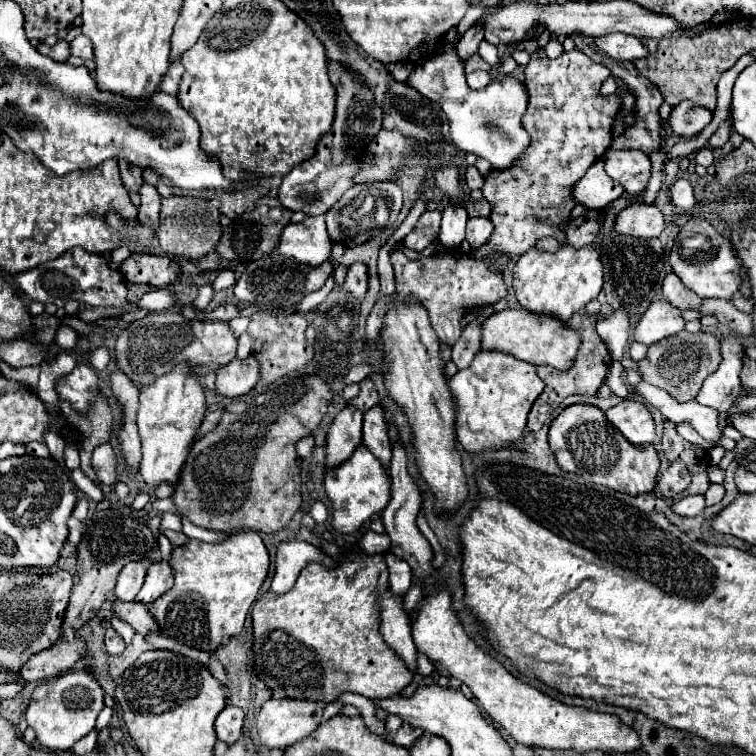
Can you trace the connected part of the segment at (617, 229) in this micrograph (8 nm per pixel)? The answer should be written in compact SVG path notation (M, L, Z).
M635 202L617 214L613 226L615 234L635 238L657 238L661 230L663 214L657 210L657 206L641 206Z

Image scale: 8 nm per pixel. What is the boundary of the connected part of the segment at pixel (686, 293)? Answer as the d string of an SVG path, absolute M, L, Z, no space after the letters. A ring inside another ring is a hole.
M673 272L667 274L663 280L663 296L669 304L677 306L679 310L689 310L689 308L697 310L701 308L701 302L703 302L695 292L685 288L685 284Z

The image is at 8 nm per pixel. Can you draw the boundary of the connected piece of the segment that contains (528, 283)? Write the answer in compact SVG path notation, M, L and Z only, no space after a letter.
M561 244L557 252L545 252L531 248L525 252L513 268L513 290L521 308L537 314L555 314L567 322L569 316L595 300L603 288L603 264L593 246L573 248Z

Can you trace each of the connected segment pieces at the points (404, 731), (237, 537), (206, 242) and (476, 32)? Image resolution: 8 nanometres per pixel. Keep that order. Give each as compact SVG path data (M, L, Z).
M401 724L401 728L399 728L399 730L395 732L395 736L393 736L393 742L399 744L399 746L403 746L403 748L411 748L413 742L415 742L419 736L423 736L423 730L421 730L421 728L413 728L413 726L409 726L409 724Z
M249 530L231 534L217 544L189 540L171 550L167 564L175 572L175 584L167 596L153 602L149 610L157 616L157 624L165 628L165 636L215 654L225 640L243 630L247 612L269 572L269 552L261 536Z
M171 196L161 204L159 232L157 240L165 254L175 254L183 258L201 258L215 250L215 244L221 238L221 212L207 198L193 196Z
M471 26L471 28L463 34L463 38L461 38L459 44L457 44L457 56L459 56L459 60L461 60L463 64L467 62L469 56L473 56L473 54L477 52L481 40L483 40L483 32L481 32L481 28L477 28L477 26Z

